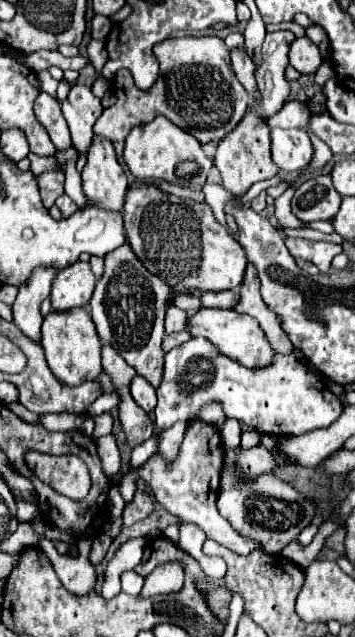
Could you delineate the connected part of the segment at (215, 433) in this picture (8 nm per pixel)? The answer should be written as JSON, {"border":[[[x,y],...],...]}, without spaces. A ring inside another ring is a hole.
{"border":[[[192,421],[186,427],[184,443],[180,447],[180,457],[176,461],[149,459],[144,465],[129,473],[136,475],[136,481],[140,478],[144,479],[156,503],[160,503],[168,513],[176,515],[182,523],[194,523],[206,533],[208,539],[228,547],[238,555],[248,555],[250,551],[260,549],[260,545],[242,539],[216,509],[216,495],[218,495],[222,467],[224,467],[224,445],[222,445],[220,431],[210,423]]]}

